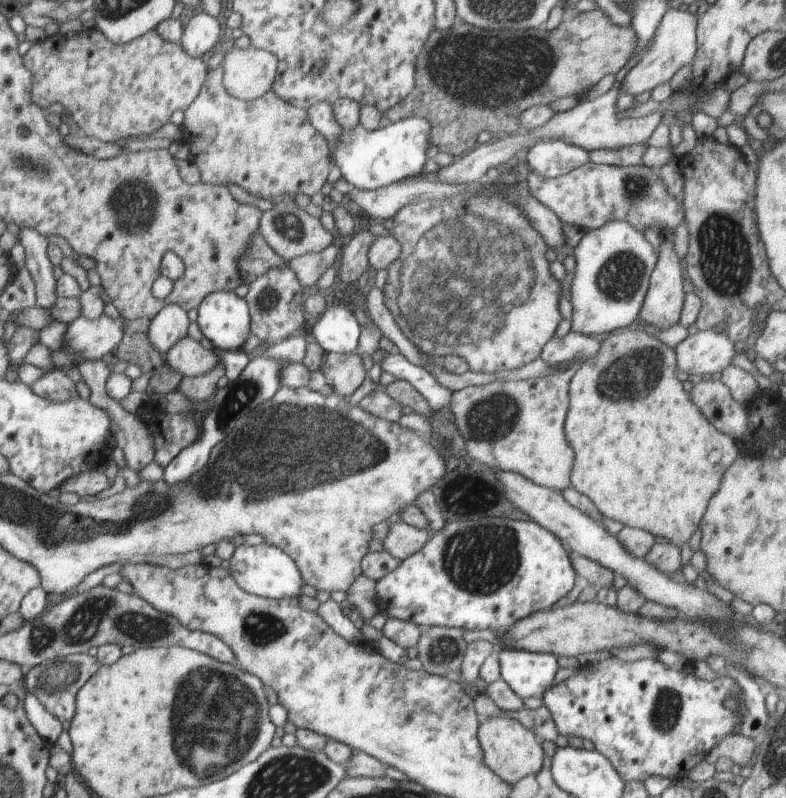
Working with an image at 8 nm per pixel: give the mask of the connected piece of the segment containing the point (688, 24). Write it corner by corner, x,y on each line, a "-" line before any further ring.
668,9
655,30
654,41
649,53
632,68
621,80
618,96
630,93
634,96
640,93
650,93
659,84
670,82
672,76
683,66
691,65
697,51
697,16
688,11

